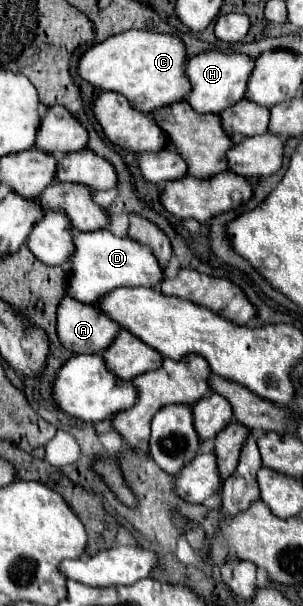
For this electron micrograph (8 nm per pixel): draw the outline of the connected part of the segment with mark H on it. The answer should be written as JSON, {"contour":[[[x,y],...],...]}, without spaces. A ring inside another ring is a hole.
{"contour":[[[218,50],[202,52],[190,58],[186,64],[186,76],[188,76],[188,82],[192,84],[192,90],[184,102],[190,104],[194,112],[220,114],[224,108],[244,98],[246,82],[248,82],[252,68],[254,68],[254,58],[244,56],[244,54],[222,54]]]}

